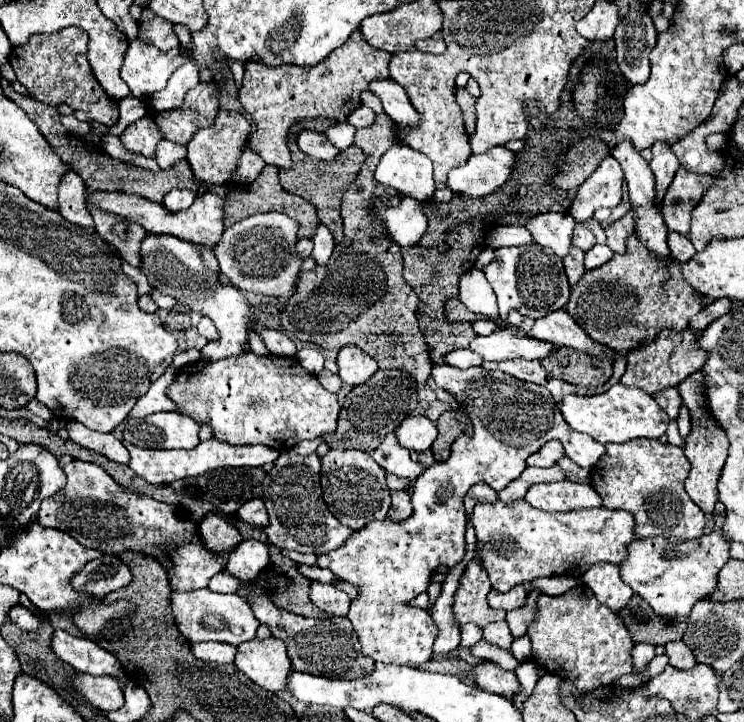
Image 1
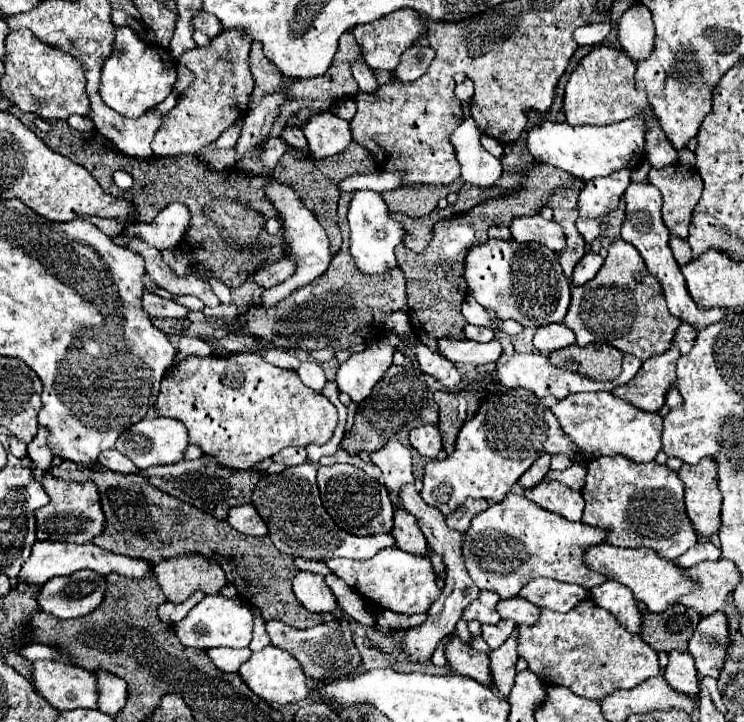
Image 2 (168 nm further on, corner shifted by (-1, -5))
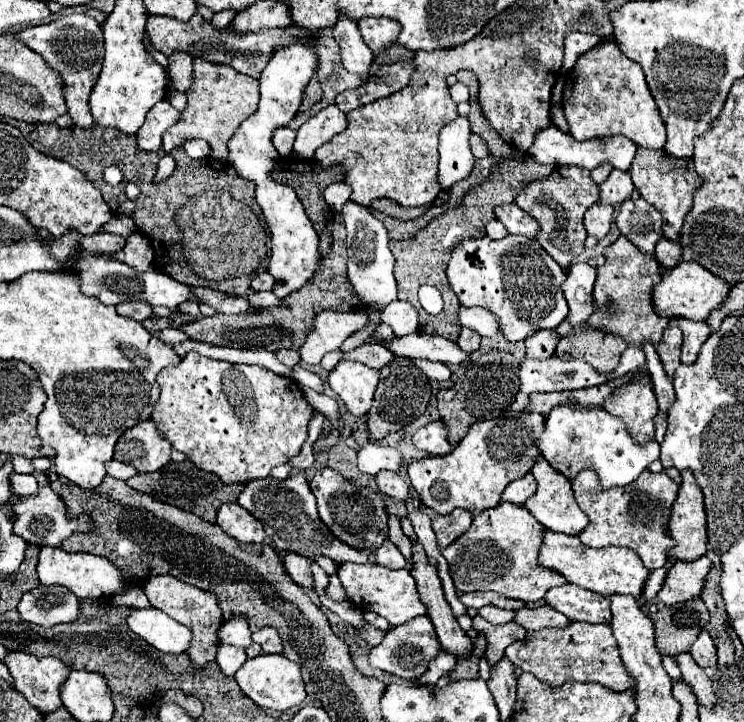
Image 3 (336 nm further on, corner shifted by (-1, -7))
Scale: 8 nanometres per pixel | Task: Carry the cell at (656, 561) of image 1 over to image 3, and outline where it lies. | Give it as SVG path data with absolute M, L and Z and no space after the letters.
M544 531L542 537L542 547L538 553L538 563L546 569L552 569L566 577L568 583L590 589L602 597L610 597L614 593L618 595L632 595L640 599L644 581L648 577L648 569L642 565L640 557L626 549L626 547L602 547L602 549L592 549L586 547L580 537L576 535L564 535L564 533L552 533Z

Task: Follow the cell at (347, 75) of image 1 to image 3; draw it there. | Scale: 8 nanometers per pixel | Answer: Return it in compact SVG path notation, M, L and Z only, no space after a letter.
M149 15L145 31L150 40L150 45L154 49L158 49L160 53L164 53L166 57L170 57L176 51L186 51L194 59L230 65L238 73L244 73L244 75L254 77L254 79L260 77L264 65L274 55L274 49L278 49L280 45L292 45L294 41L302 41L302 39L310 37L310 33L306 33L306 29L294 29L294 27L262 29L260 33L234 33L232 27L214 29L200 15L194 15L188 23L172 19L172 17L164 17L164 15Z

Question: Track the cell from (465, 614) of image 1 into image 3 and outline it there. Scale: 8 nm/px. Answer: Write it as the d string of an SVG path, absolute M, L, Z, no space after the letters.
M486 605L482 609L478 609L478 613L490 621L490 623L510 623L514 619L514 613L512 611L506 611L506 609L498 609L494 605Z

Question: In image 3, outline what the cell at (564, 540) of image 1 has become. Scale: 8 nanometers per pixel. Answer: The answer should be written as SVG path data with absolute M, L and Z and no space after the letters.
M500 503L492 509L478 513L474 517L470 529L466 533L462 533L462 537L458 541L454 541L446 549L442 549L442 555L448 561L450 577L456 585L456 589L460 593L496 591L508 599L520 599L524 603L538 603L546 595L548 589L558 587L558 585L566 585L566 579L562 575L558 577L556 571L550 571L550 569L544 569L538 565L538 551L542 545L542 533L544 533L544 527L538 525L538 521L530 513L526 513L524 507L518 507L512 503Z

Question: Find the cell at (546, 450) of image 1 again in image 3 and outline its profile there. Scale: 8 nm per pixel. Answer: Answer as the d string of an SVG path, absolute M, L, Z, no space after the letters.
M528 473L526 477L518 479L518 481L512 481L506 491L502 493L502 501L508 501L508 503L514 503L514 505L524 505L526 499L536 491L536 481L534 477Z

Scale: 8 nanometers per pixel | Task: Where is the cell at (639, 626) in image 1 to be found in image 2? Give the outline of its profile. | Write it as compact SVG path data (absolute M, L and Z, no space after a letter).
M640 601L638 603L642 615L642 641L648 643L654 651L686 651L688 639L694 633L700 615L684 605L674 605L670 611L652 613Z

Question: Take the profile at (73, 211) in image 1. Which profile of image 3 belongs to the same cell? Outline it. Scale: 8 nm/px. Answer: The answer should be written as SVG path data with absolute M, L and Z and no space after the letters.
M114 215L106 225L104 225L104 229L108 231L108 233L116 233L116 235L122 235L122 237L128 237L134 229L136 229L136 225L134 225L134 221L130 219L130 217L120 217L120 215Z

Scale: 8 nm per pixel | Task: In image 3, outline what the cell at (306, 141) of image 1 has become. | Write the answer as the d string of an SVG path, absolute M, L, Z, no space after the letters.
M278 127L278 129L272 133L272 143L274 143L276 151L280 153L280 157L288 157L288 155L290 155L294 137L296 137L296 131L290 129L290 127Z

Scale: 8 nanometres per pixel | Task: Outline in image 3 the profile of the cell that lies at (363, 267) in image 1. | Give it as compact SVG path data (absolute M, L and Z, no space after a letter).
M336 213L334 217L334 229L332 229L332 245L330 253L322 255L318 261L318 269L302 289L294 291L290 297L286 297L286 305L270 307L254 313L242 313L242 315L214 315L214 317L202 317L200 321L192 321L186 325L180 325L180 331L184 331L190 339L220 345L220 347L236 347L236 349L266 349L266 351L278 351L278 349L300 349L300 345L306 341L306 335L310 331L312 319L322 309L334 309L334 311L356 311L360 309L356 293L348 285L346 279L346 231L342 215Z

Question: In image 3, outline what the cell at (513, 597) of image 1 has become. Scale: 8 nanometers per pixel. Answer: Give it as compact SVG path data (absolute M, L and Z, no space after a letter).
M538 605L532 609L518 609L514 621L528 631L538 631L544 627L566 627L568 623L572 623L566 615L558 613L550 605Z

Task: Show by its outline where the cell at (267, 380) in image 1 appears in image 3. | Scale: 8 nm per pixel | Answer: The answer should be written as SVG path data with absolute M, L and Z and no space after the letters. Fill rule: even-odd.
M190 351L178 365L166 367L158 375L158 385L160 397L154 405L152 421L156 423L160 435L170 439L172 447L182 451L186 459L192 461L198 469L214 473L226 485L268 477L272 467L288 463L290 457L298 455L302 443L308 437L306 427L312 419L312 407L306 403L298 383L288 377L274 375L262 367L214 361ZM234 397L246 397L246 405L250 405L250 409L246 409L246 413L238 413Z

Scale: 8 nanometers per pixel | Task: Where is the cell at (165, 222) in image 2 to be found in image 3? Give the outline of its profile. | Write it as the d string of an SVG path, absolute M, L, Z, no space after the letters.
M94 233L82 237L82 249L86 249L92 255L112 255L118 253L124 247L124 241L120 235L110 235L110 233Z

